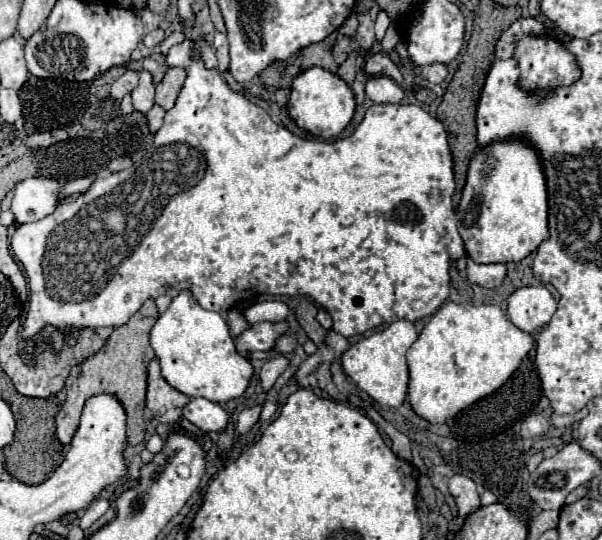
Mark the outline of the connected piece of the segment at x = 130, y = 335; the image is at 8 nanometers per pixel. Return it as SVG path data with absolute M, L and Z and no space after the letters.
M147 300L147 304L143 304L141 310L123 328L113 330L113 334L107 338L107 342L99 354L87 358L83 364L79 364L71 370L71 376L67 378L67 386L65 386L67 400L55 418L55 426L57 426L55 434L63 446L71 444L71 438L75 436L85 402L97 394L111 394L121 402L121 406L127 414L127 444L141 444L143 442L147 362L151 358L155 358L155 352L149 346L149 332L153 328L157 316L159 316L159 312L157 312L155 302Z

